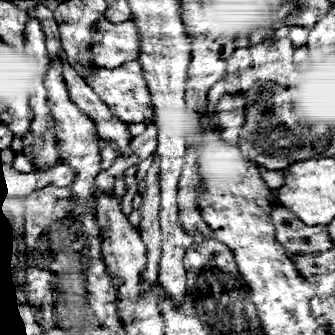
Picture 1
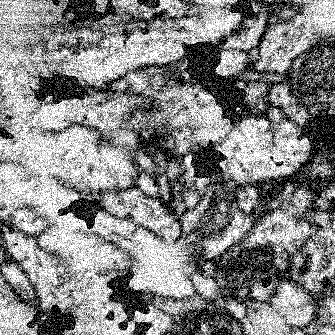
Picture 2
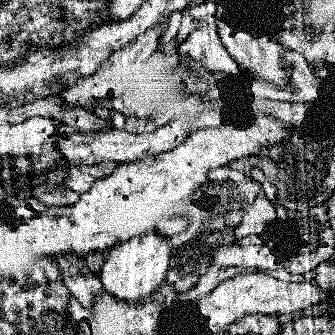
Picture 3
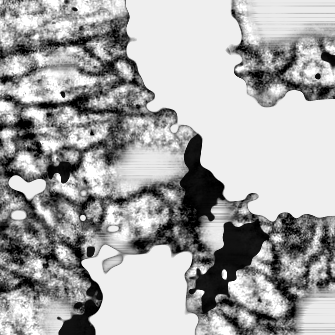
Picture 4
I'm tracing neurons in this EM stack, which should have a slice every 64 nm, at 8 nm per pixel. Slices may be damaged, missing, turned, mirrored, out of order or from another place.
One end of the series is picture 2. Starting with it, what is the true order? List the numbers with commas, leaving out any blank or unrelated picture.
2, 4, 3, 1

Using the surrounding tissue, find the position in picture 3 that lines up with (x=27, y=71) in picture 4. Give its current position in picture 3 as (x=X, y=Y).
(x=15, y=124)

